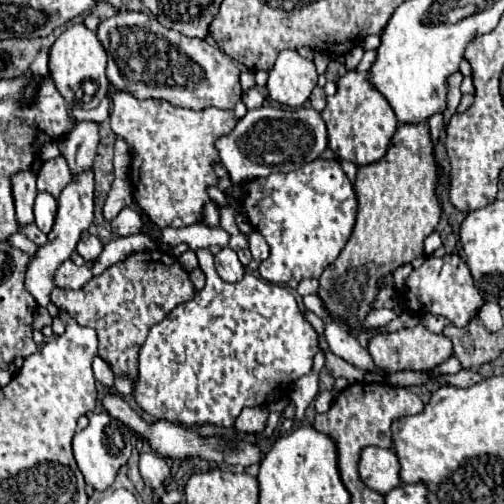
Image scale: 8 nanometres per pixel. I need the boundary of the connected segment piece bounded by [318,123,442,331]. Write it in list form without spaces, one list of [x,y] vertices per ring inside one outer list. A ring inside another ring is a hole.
[[[428,123],[398,125],[386,155],[380,161],[358,169],[354,181],[358,201],[356,225],[338,259],[328,265],[318,279],[318,295],[332,317],[338,317],[340,313],[354,331],[360,331],[360,319],[366,315],[368,305],[372,305],[381,290],[376,287],[378,277],[424,253],[424,239],[436,229],[442,213],[436,197],[436,183],[438,165],[434,159],[434,141]],[[354,305],[362,305],[364,313],[350,319],[348,307],[354,309]]]

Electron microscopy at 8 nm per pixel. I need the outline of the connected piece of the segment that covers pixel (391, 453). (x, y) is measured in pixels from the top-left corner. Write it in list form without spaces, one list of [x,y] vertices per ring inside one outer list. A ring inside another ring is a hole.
[[[366,447],[360,457],[360,477],[362,481],[386,495],[394,487],[400,487],[400,461],[394,449],[380,449],[380,447]]]

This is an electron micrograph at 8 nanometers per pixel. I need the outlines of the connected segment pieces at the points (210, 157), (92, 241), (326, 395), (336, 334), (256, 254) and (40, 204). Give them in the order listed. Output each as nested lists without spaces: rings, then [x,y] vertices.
[[[122,91],[112,95],[112,103],[112,131],[134,151],[130,179],[136,205],[158,227],[188,227],[202,221],[204,205],[210,201],[208,187],[216,187],[220,181],[214,173],[214,165],[220,165],[216,141],[232,133],[234,113],[222,109],[192,111],[160,99],[140,101]]]
[[[82,235],[82,239],[78,241],[78,247],[76,247],[76,251],[78,251],[78,255],[88,263],[88,261],[96,261],[98,259],[98,255],[100,255],[100,251],[102,251],[102,243],[100,243],[100,239],[98,237],[94,237],[94,235]]]
[[[330,389],[330,391],[322,391],[322,393],[320,393],[320,395],[314,399],[316,411],[318,411],[318,413],[324,413],[324,411],[328,411],[336,395],[338,395],[338,391],[334,391],[334,389]]]
[[[326,323],[324,327],[324,335],[326,335],[326,341],[328,341],[328,347],[334,355],[350,361],[352,359],[352,365],[354,367],[360,367],[360,369],[366,369],[366,371],[374,371],[374,373],[380,373],[380,375],[386,375],[382,369],[378,369],[374,363],[372,363],[372,357],[358,345],[356,337],[352,339],[352,335],[344,329],[340,329],[336,323]]]
[[[258,231],[250,233],[248,239],[250,239],[250,251],[252,251],[252,257],[254,257],[256,261],[264,261],[264,259],[268,259],[268,255],[270,255],[270,247],[268,247],[266,239],[264,239]]]
[[[38,193],[36,203],[34,203],[34,217],[36,217],[36,225],[40,227],[40,231],[50,233],[54,219],[56,219],[56,211],[58,211],[56,199],[50,197],[50,193]]]

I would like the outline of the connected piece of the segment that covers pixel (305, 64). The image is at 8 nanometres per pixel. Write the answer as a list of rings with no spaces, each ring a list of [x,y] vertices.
[[[282,51],[268,77],[268,93],[286,107],[302,107],[316,87],[316,67],[298,51]]]

